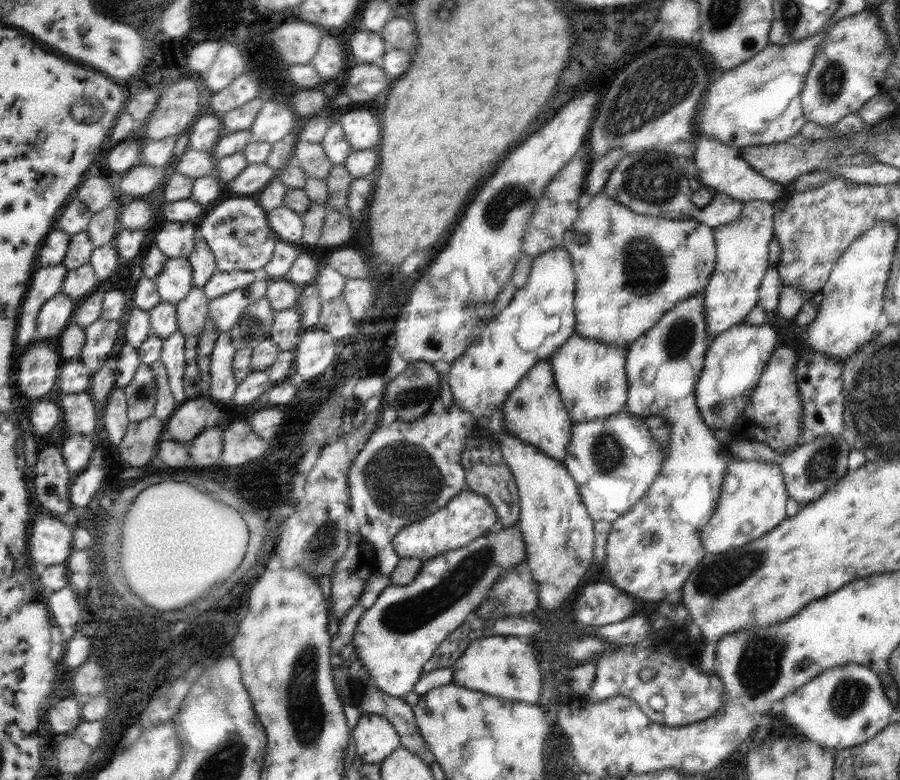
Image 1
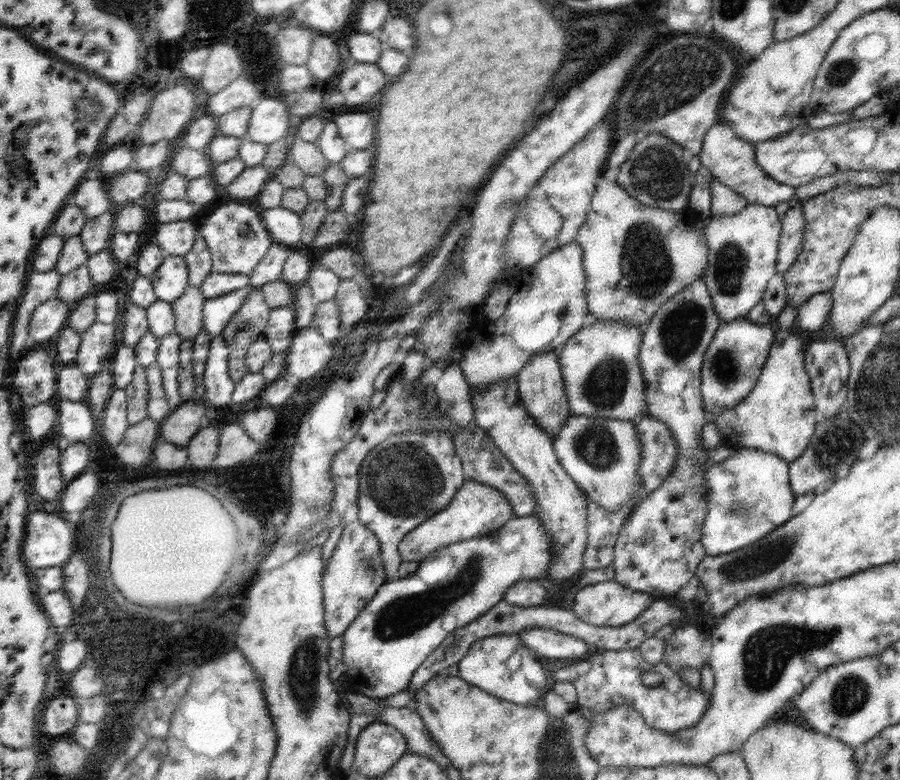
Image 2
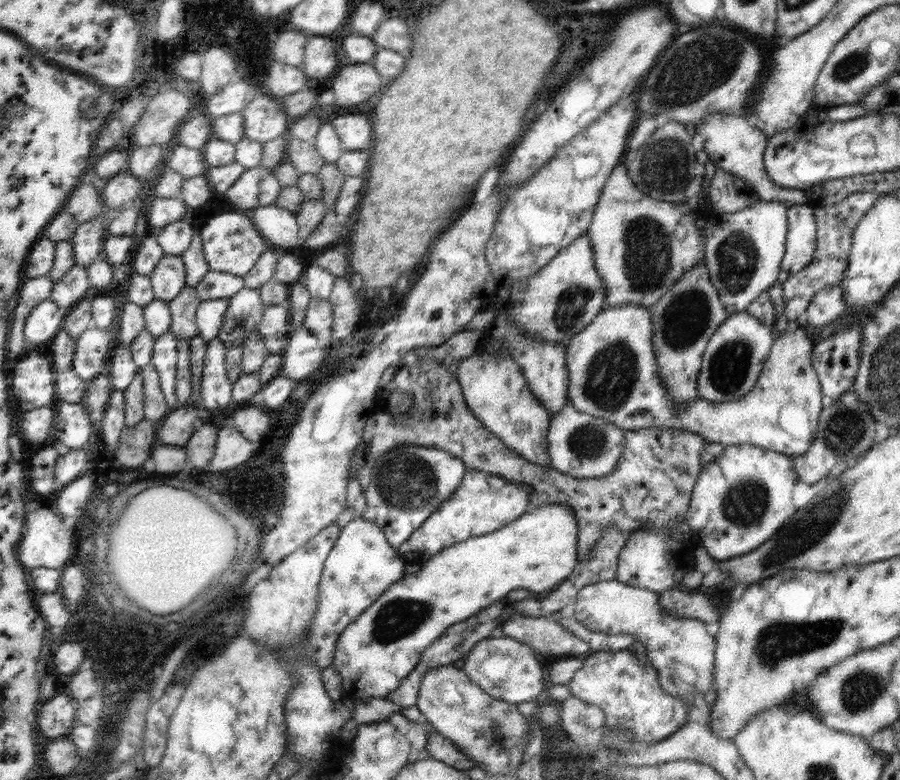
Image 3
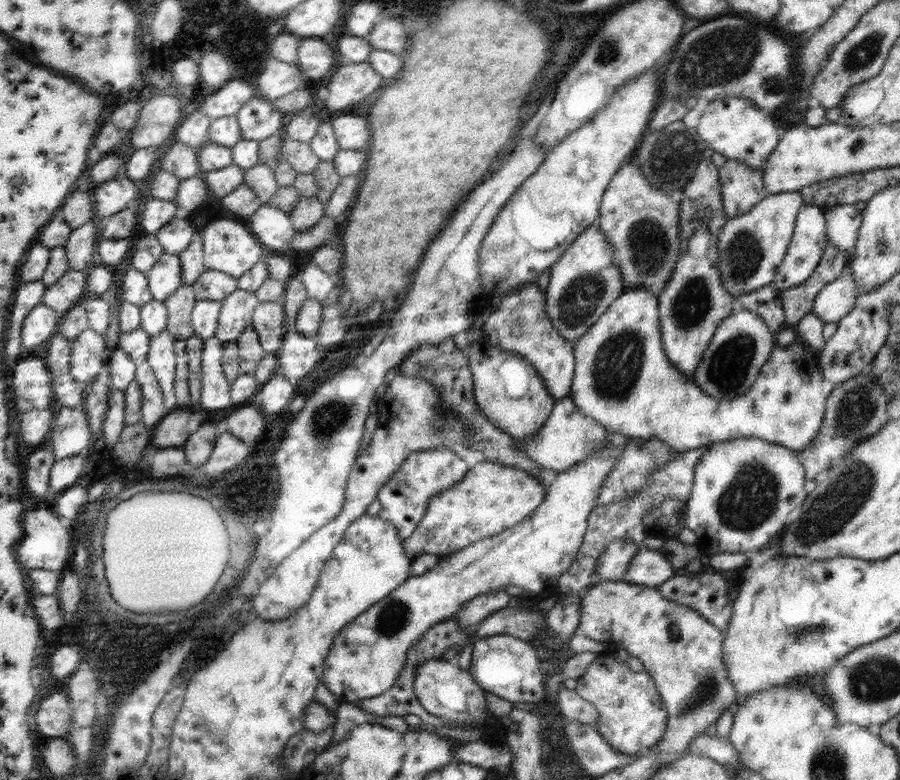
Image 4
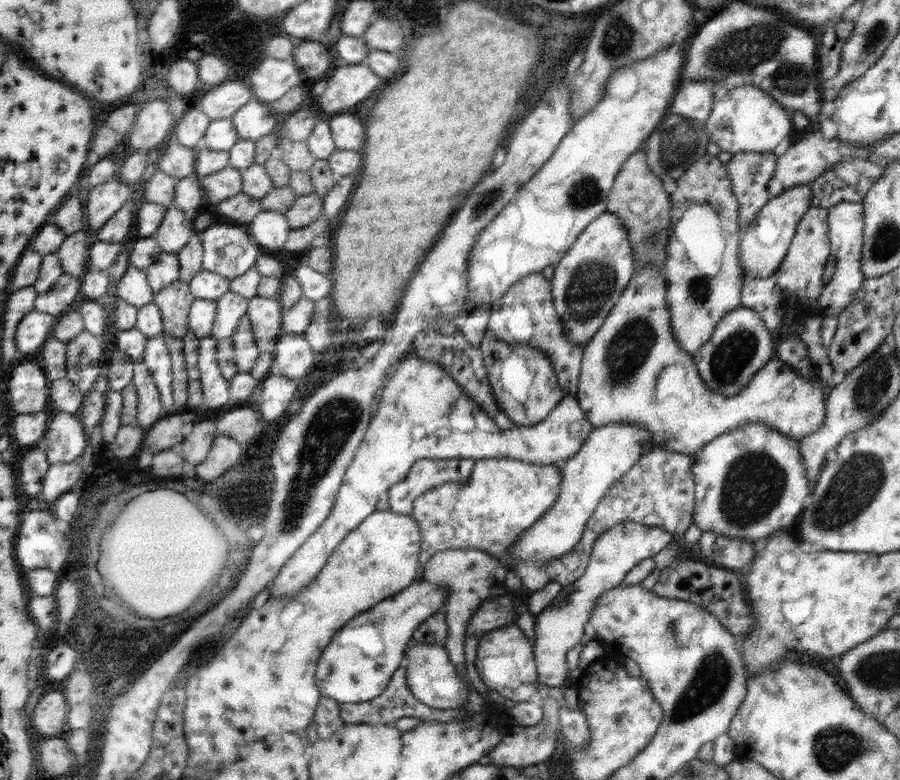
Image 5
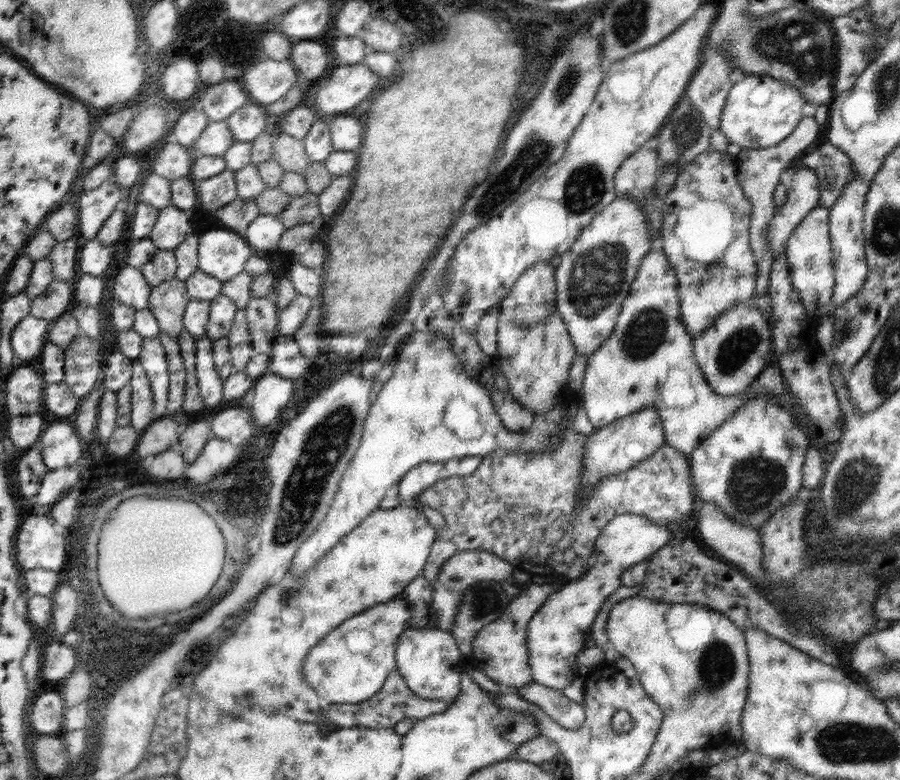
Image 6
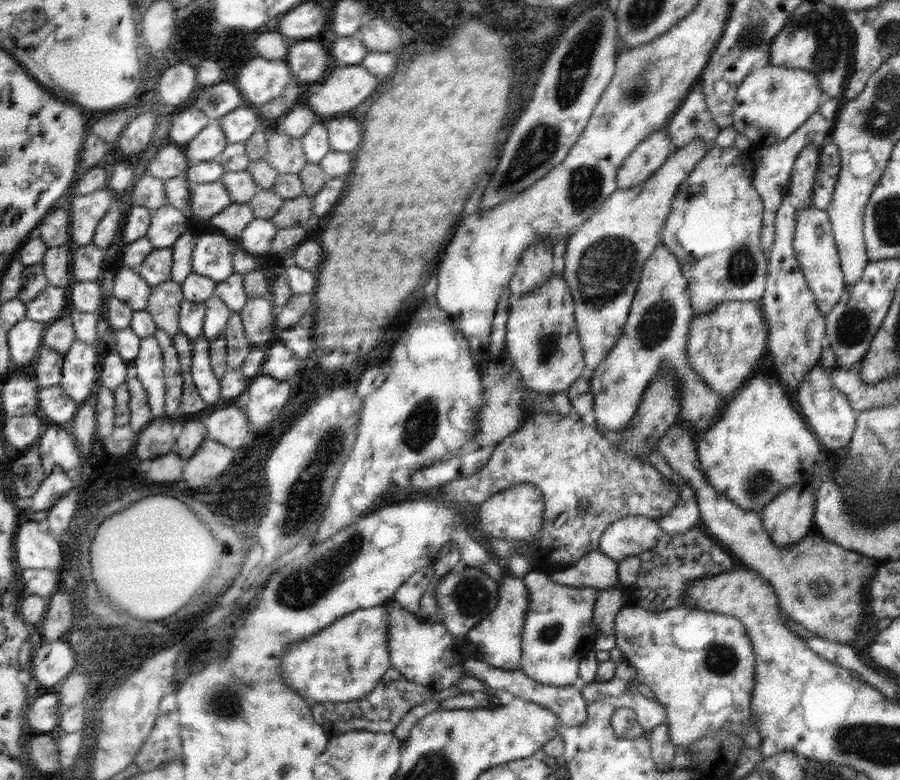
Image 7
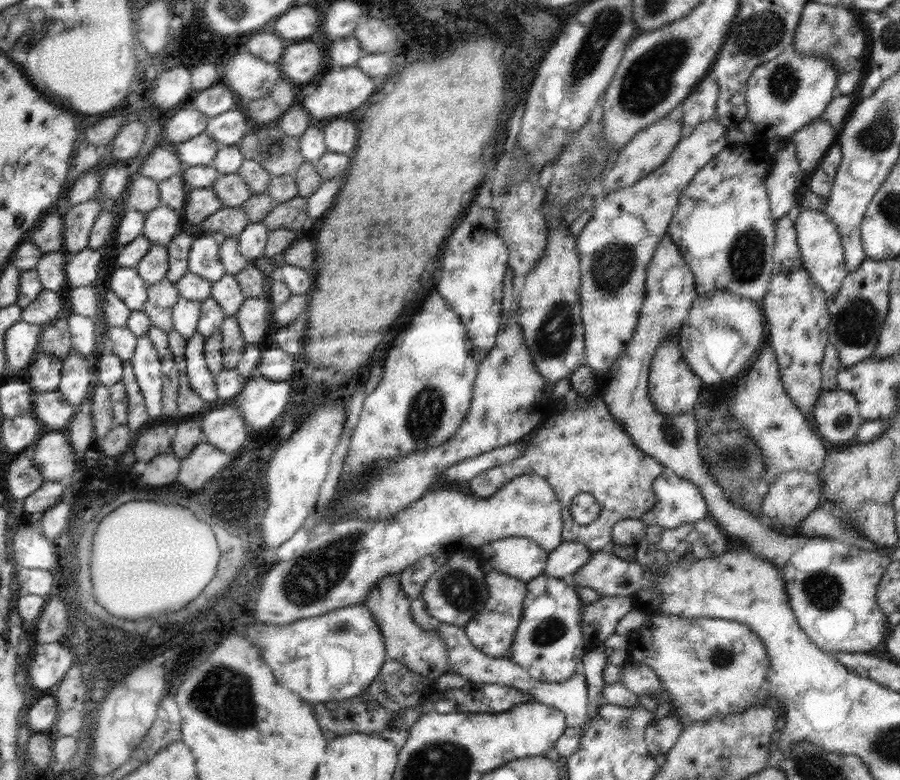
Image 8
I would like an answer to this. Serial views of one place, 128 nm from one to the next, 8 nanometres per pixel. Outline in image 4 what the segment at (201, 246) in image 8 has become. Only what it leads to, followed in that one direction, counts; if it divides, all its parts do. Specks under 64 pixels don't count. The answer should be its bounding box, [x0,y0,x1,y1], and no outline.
[199,220,266,278]

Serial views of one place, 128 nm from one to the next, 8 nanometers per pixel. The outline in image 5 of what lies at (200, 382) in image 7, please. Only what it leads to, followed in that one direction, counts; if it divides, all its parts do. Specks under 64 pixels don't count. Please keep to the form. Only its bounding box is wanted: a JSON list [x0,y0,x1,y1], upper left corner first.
[198,339,230,408]

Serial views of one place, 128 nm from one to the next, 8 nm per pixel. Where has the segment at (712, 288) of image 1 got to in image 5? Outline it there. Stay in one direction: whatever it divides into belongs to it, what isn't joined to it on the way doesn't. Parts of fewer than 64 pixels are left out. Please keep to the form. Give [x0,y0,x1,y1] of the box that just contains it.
[740,183,812,278]

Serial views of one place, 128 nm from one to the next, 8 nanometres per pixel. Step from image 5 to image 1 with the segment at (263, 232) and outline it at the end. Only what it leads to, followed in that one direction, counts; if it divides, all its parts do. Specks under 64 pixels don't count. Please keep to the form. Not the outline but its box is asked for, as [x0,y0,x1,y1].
[267,205,303,243]

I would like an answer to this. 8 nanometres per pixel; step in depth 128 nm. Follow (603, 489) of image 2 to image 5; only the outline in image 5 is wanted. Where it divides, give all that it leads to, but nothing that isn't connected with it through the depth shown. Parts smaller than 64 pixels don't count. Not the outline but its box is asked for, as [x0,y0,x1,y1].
[268,353,593,598]

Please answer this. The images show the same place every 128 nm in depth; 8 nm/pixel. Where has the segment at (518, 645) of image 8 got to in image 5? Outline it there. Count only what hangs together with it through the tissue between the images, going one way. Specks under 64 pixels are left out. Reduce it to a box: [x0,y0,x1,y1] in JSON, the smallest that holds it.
[534,521,675,687]

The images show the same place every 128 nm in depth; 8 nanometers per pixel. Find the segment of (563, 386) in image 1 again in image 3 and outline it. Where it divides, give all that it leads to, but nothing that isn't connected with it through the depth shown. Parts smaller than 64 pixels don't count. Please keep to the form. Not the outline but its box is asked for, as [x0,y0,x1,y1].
[566,303,826,458]

